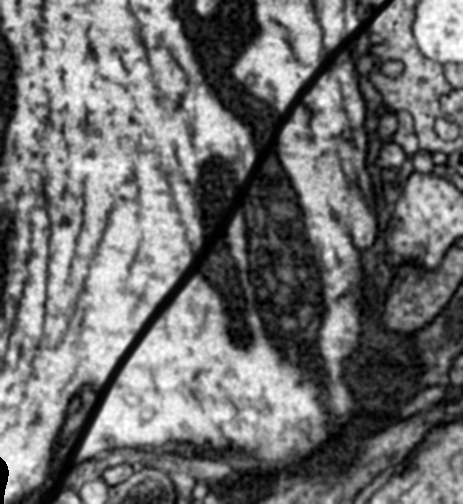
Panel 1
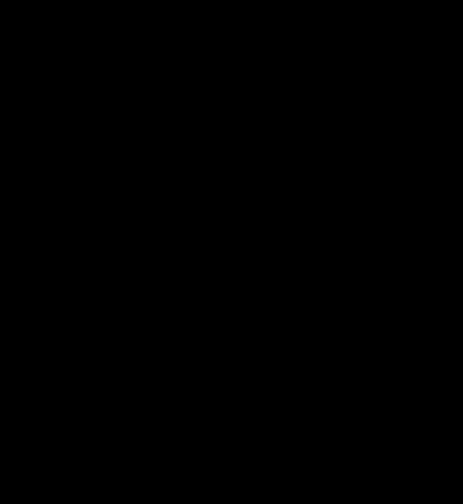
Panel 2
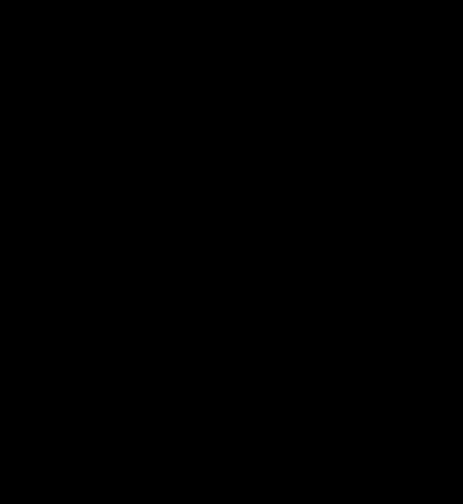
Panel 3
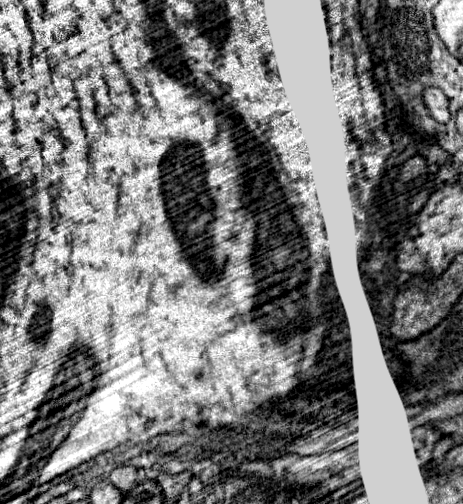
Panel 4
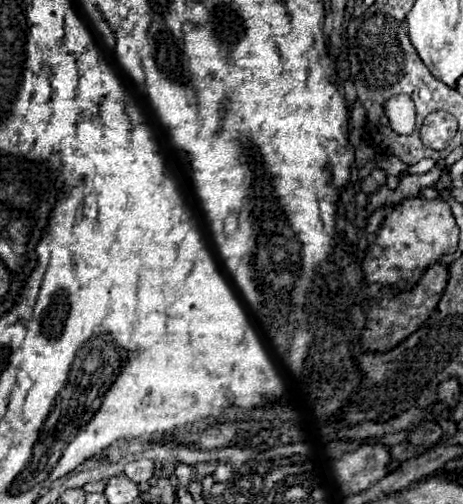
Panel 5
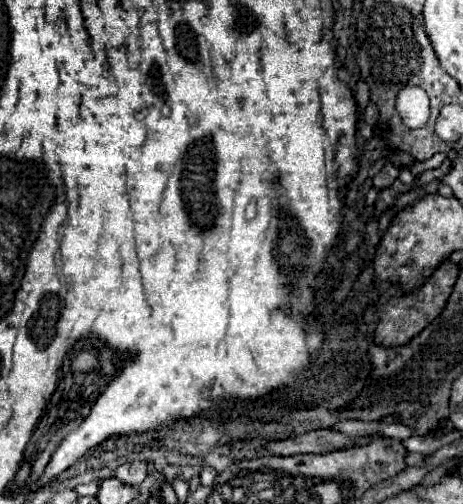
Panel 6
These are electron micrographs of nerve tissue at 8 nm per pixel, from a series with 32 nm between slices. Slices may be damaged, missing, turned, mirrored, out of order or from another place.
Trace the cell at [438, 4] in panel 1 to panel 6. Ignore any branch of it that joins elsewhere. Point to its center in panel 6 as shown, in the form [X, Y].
[453, 17]

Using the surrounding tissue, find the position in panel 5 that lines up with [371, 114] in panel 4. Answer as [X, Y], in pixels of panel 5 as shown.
[339, 124]

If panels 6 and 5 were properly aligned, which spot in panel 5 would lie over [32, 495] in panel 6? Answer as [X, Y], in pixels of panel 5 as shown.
[41, 491]

